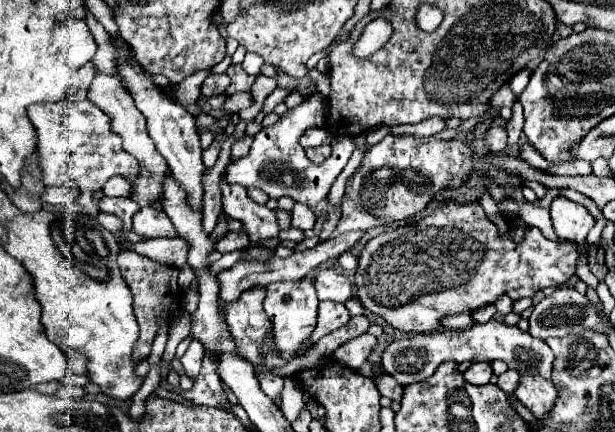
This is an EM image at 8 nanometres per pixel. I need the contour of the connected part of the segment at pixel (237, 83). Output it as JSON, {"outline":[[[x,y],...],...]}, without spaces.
{"outline":[[[230,65],[226,75],[230,77],[230,85],[224,91],[224,95],[232,95],[232,93],[238,93],[238,91],[250,91],[254,81],[256,81],[256,75],[248,75],[242,69],[242,65]]]}

